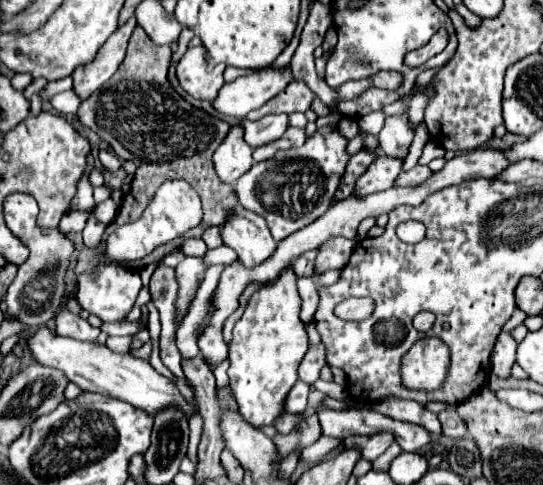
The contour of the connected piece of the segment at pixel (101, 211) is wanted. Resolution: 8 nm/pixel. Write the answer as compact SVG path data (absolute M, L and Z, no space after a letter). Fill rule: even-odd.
M109 198L109 200L101 202L101 204L95 204L93 210L91 210L91 214L104 225L108 226L114 221L117 208L119 208L119 206Z

